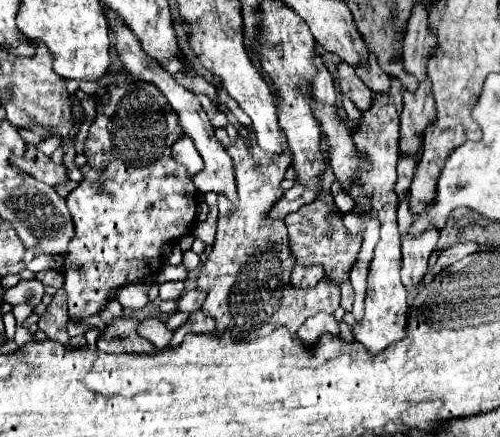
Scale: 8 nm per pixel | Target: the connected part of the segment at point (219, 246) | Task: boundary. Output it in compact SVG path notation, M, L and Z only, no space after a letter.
M246 127L246 131L246 137L238 133L238 139L226 147L234 161L238 203L232 207L228 197L218 195L220 215L214 249L198 275L198 289L206 293L202 307L216 319L216 331L230 327L236 339L248 339L248 331L258 331L258 337L262 337L280 325L286 325L292 337L296 337L298 327L308 317L322 309L326 313L336 311L340 305L340 289L338 283L328 277L312 289L296 289L296 285L290 283L290 271L296 259L288 249L286 225L284 221L272 221L268 213L284 195L280 183L292 163L292 153L264 153L256 145L252 127Z

